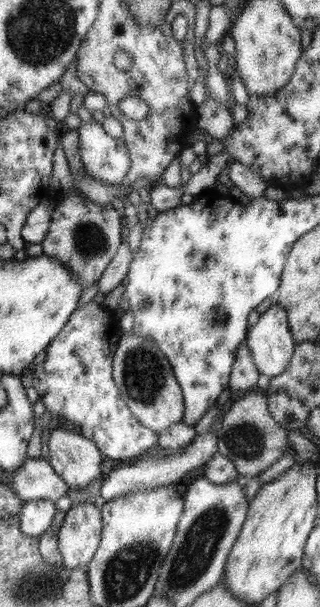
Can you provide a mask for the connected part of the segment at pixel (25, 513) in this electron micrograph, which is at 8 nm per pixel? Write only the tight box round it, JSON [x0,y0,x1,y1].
[18,500,58,537]

